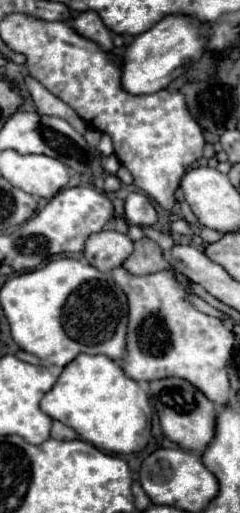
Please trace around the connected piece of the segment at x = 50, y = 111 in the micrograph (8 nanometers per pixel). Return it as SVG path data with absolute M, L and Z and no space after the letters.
M28 77L26 85L28 85L28 91L30 91L32 101L36 105L36 111L40 115L54 115L54 117L60 117L60 119L68 119L68 115L74 115L74 111L64 101L60 101L56 95L52 95L36 79Z

